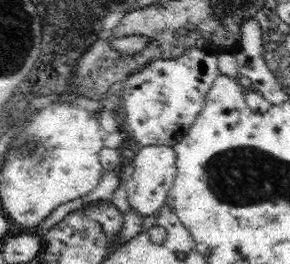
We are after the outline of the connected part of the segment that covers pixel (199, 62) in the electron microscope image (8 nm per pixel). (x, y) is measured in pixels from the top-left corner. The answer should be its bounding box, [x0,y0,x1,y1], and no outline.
[121,48,221,146]

